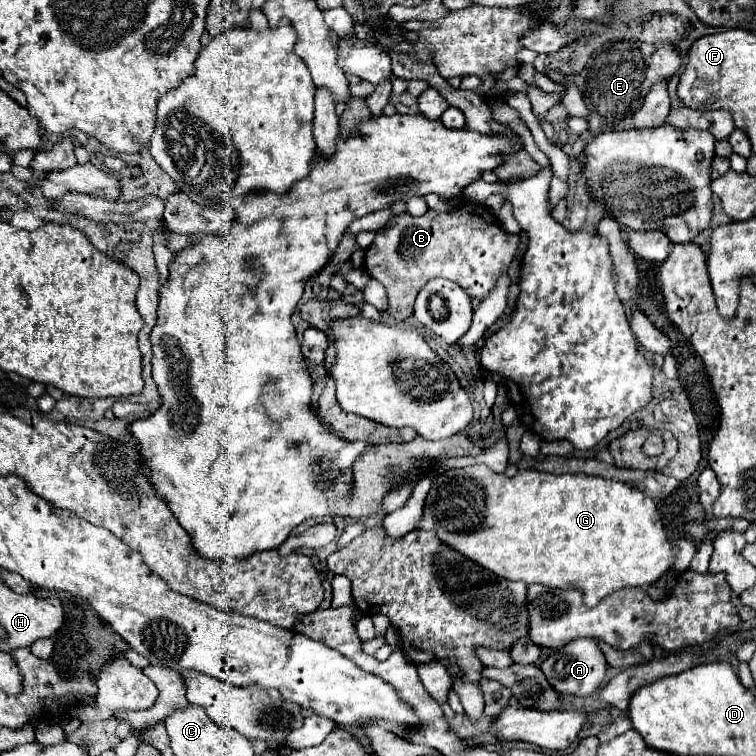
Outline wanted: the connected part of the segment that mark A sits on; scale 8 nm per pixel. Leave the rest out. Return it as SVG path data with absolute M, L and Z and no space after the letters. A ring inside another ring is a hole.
M579 638L567 646L563 646L557 654L551 654L541 662L543 674L547 674L547 680L555 686L555 690L561 690L561 694L573 694L573 696L591 696L599 684L605 678L607 662L599 648L597 640L591 638Z

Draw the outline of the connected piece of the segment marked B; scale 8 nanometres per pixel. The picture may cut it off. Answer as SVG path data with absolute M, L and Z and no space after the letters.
M459 204L455 212L433 212L427 210L423 216L415 218L411 214L393 216L377 234L373 244L365 250L365 270L371 278L381 282L385 286L389 306L387 314L395 320L405 320L413 314L413 302L419 294L419 290L433 278L449 278L463 286L463 290L469 292L471 298L485 298L493 284L497 282L499 274L507 272L513 254L517 250L519 236L505 232L493 214L489 214L481 206L473 204Z

